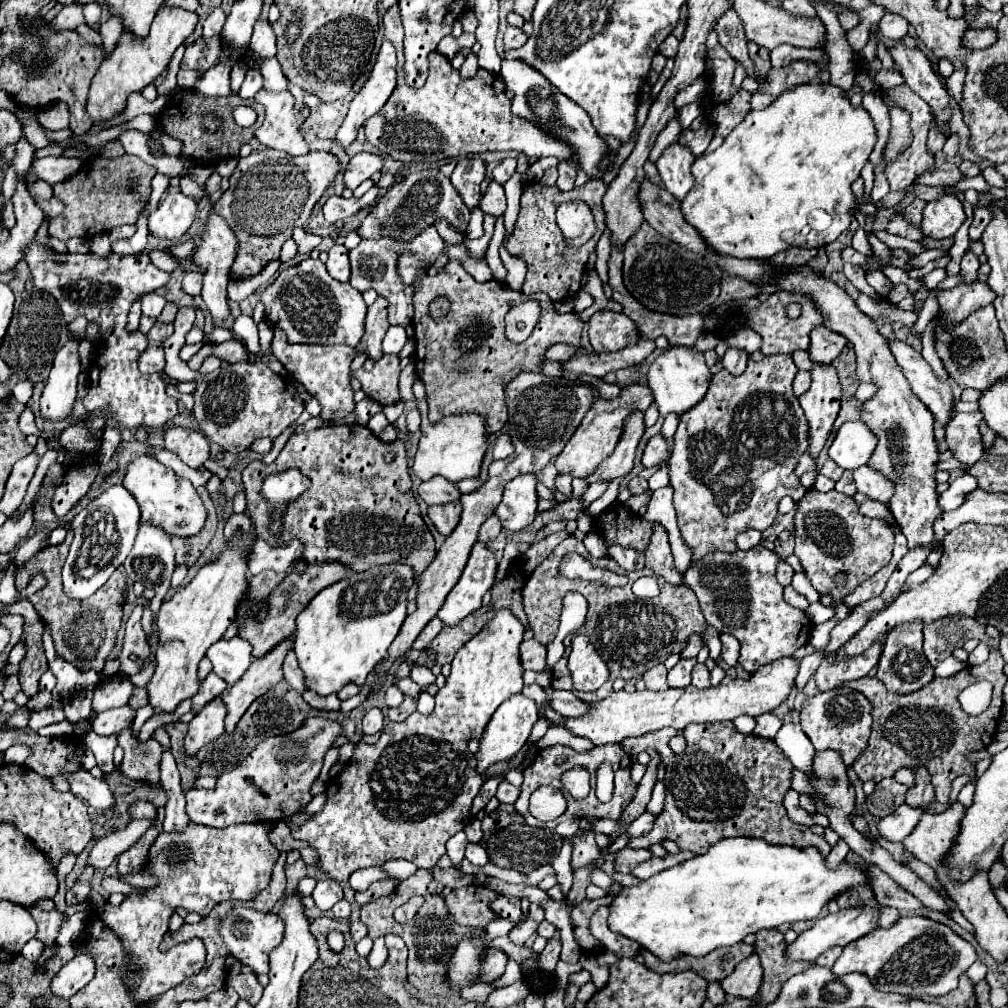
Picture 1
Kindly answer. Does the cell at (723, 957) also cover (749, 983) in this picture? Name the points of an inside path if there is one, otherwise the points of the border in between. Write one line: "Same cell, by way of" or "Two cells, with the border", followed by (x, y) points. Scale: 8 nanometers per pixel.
Two cells, with the border (721, 983), (729, 977), (729, 974), (733, 973), (733, 970), (745, 958), (754, 953)

